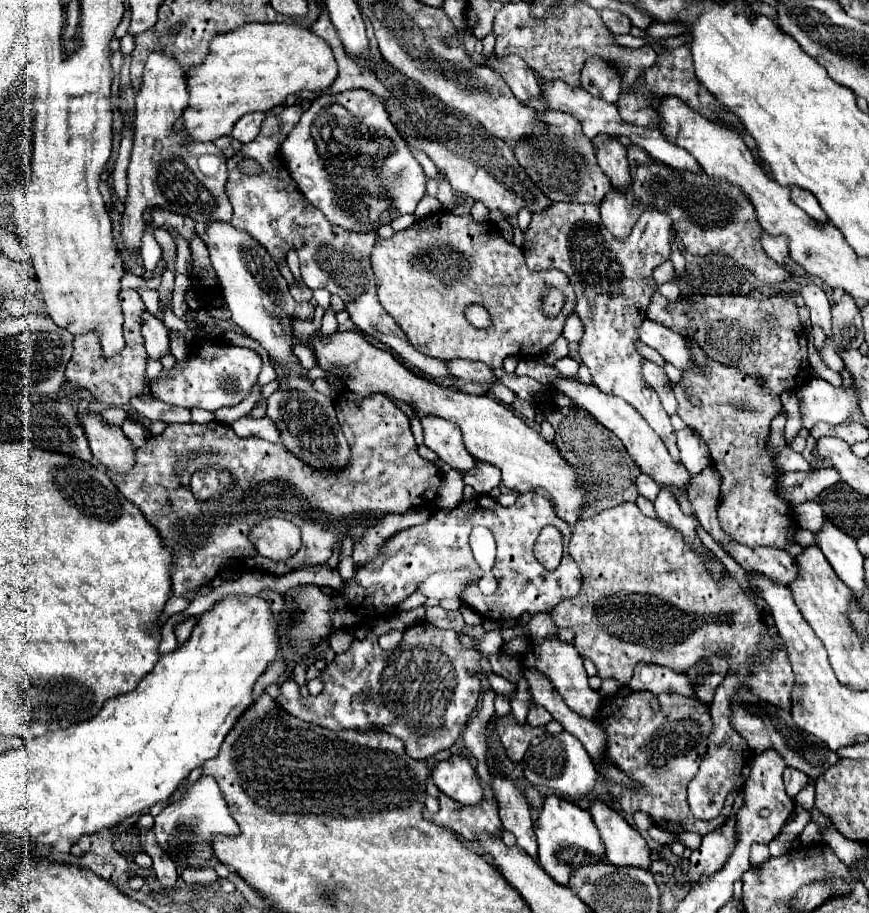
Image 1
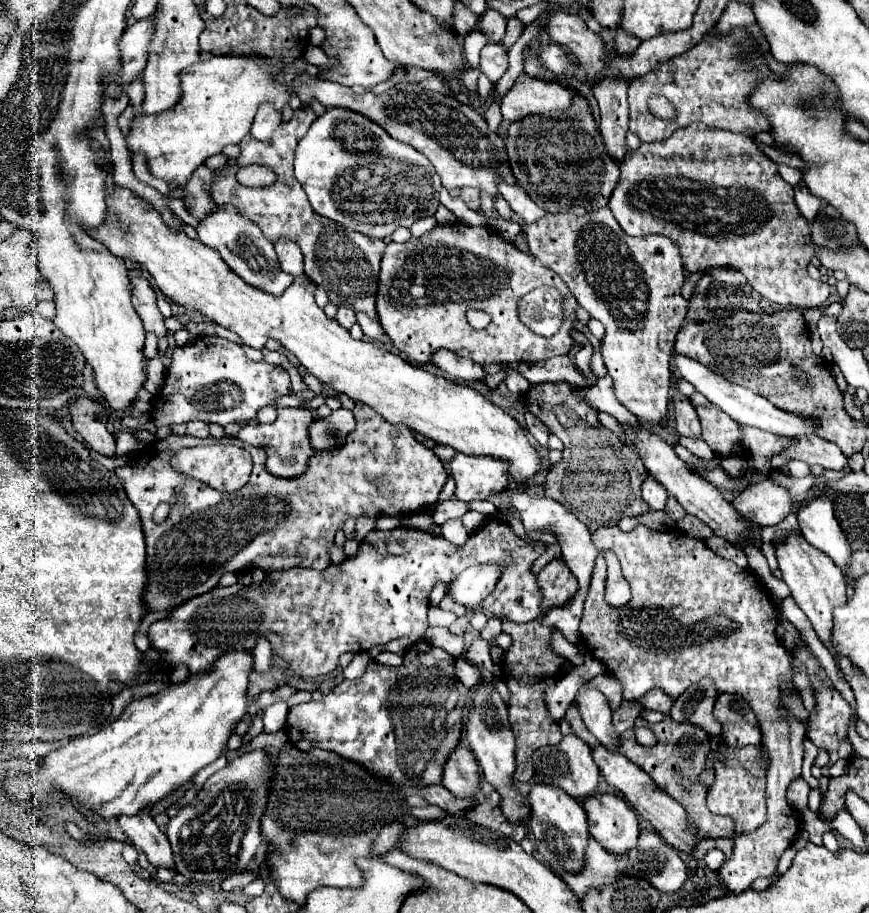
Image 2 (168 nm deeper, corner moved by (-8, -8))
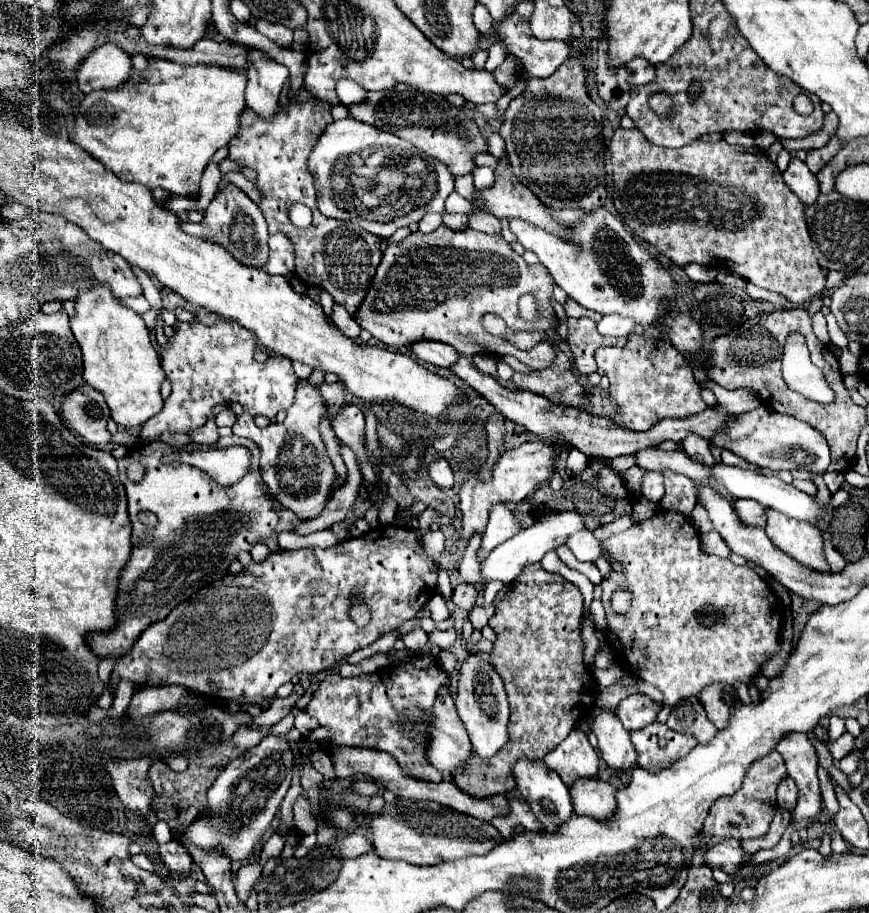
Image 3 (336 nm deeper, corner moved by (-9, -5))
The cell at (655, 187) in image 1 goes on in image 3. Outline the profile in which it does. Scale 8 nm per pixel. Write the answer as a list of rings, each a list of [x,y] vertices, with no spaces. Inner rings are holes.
[[[615,129],[611,139],[613,161],[613,203],[627,227],[643,241],[667,255],[677,267],[689,263],[725,267],[757,287],[783,295],[793,307],[819,299],[825,291],[825,275],[813,253],[805,207],[785,185],[777,165],[759,149],[729,145],[725,139],[695,139],[681,149],[657,147],[639,129]]]

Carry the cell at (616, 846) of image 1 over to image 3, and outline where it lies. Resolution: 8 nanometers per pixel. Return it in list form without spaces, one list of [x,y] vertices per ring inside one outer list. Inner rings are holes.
[[[577,781],[571,787],[571,799],[577,815],[609,821],[617,813],[617,789],[607,781]]]

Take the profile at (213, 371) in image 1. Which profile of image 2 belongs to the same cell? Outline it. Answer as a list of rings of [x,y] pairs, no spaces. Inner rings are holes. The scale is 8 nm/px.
[[[198,336],[190,344],[174,348],[166,384],[154,398],[150,416],[156,428],[190,420],[226,426],[238,420],[254,420],[260,408],[276,406],[276,400],[286,394],[290,394],[290,376],[282,366],[248,360],[236,342],[218,336]]]

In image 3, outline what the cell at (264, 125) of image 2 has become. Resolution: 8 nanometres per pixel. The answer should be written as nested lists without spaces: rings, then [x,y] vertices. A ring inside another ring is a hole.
[[[251,49],[251,69],[247,69],[247,77],[247,107],[251,107],[259,117],[263,117],[263,121],[269,121],[277,115],[279,95],[285,87],[289,71],[285,65],[269,61],[263,51]]]

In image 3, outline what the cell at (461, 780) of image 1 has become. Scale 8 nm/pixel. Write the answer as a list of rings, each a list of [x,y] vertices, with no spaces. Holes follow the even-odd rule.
[[[443,687],[433,707],[431,751],[427,757],[441,773],[451,775],[455,769],[467,763],[471,753],[471,741],[463,729],[463,721],[459,721],[451,691],[449,687]]]

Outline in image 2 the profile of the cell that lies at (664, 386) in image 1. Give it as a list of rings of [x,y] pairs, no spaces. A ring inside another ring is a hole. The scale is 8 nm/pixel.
[[[674,390],[672,410],[674,410],[674,418],[676,418],[676,432],[680,436],[690,436],[690,438],[700,438],[702,436],[700,420],[698,420],[698,414],[696,414],[694,406],[690,404],[688,398],[682,398],[682,394],[678,390]]]

